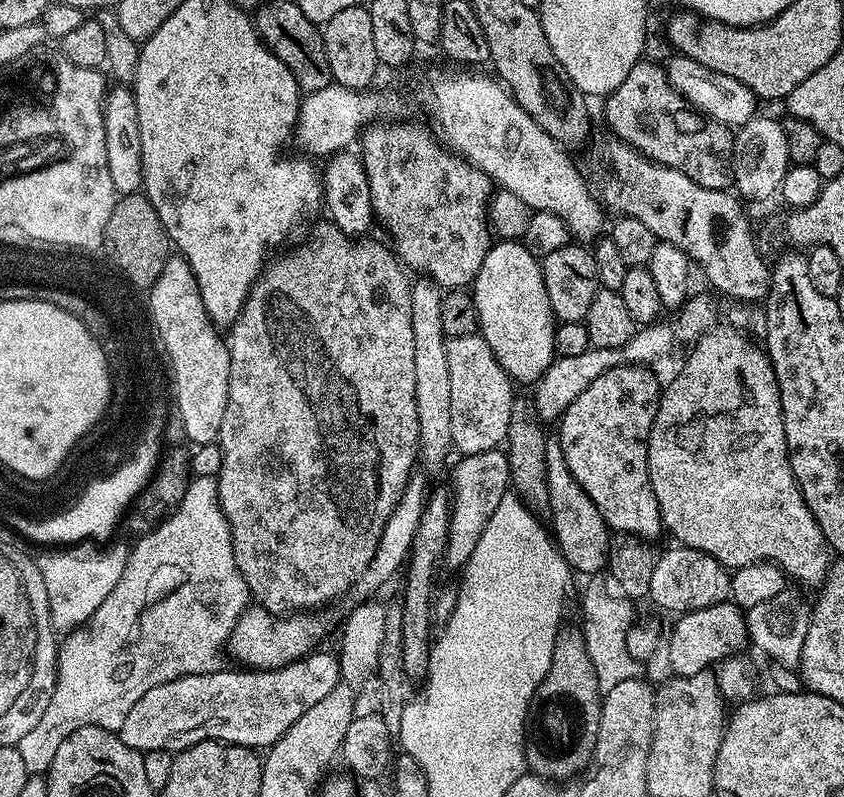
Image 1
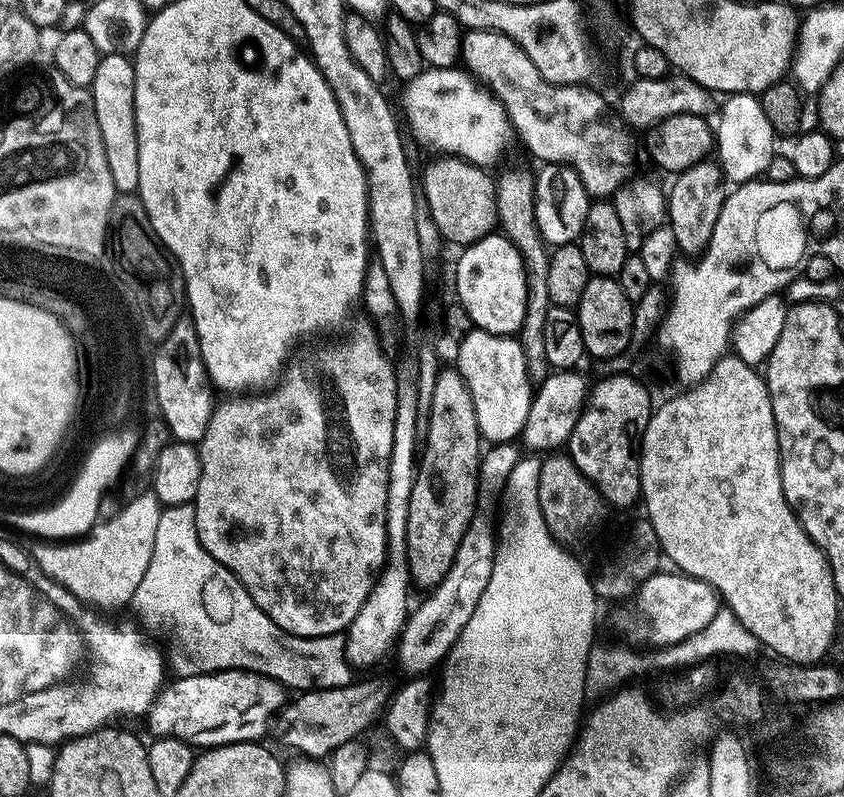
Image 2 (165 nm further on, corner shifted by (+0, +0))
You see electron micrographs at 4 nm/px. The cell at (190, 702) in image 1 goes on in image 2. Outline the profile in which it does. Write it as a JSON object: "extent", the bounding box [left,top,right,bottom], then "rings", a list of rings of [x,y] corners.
{"extent":[146,671,287,748],"rings":[[[230,671],[177,677],[156,696],[146,713],[150,736],[174,736],[196,748],[253,743],[263,739],[268,720],[285,707],[287,691],[280,681],[252,671]]]}

